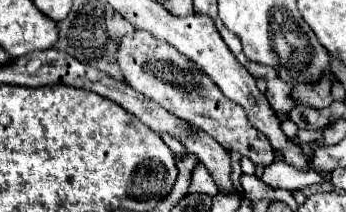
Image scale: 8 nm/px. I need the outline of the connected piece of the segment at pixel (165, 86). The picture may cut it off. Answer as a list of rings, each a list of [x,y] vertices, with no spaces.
[[[133,31],[121,39],[115,57],[127,83],[141,95],[159,103],[175,117],[209,133],[225,149],[249,157],[255,165],[269,165],[273,161],[271,143],[263,133],[259,133],[259,129],[251,125],[243,107],[227,99],[221,89],[187,55],[179,53],[173,45],[155,39],[147,31]]]

